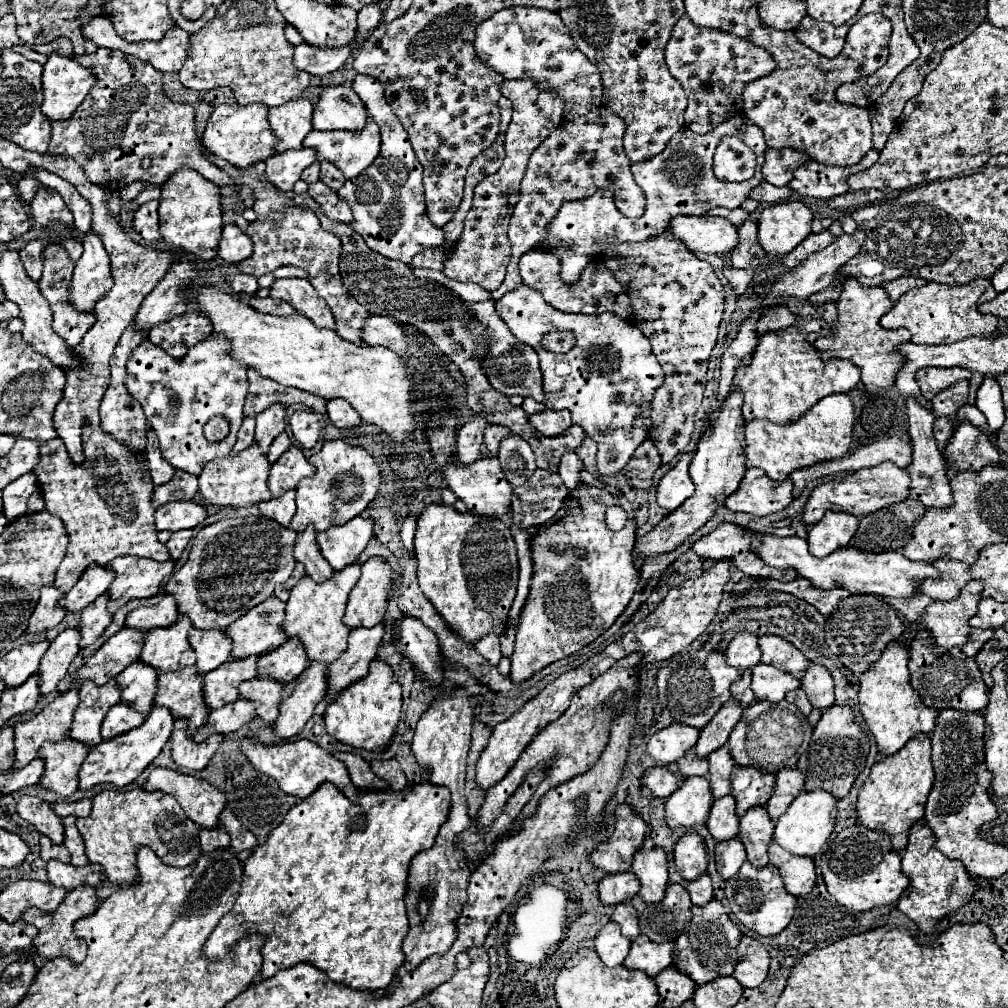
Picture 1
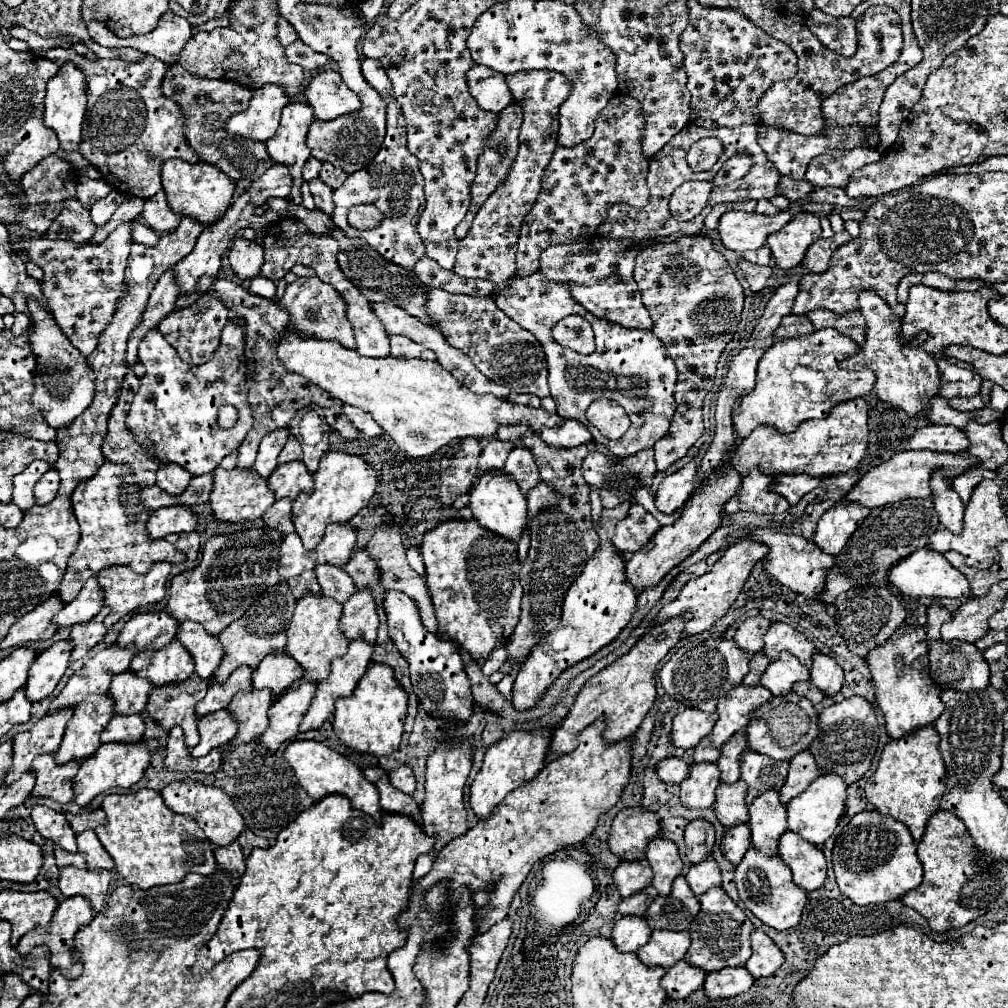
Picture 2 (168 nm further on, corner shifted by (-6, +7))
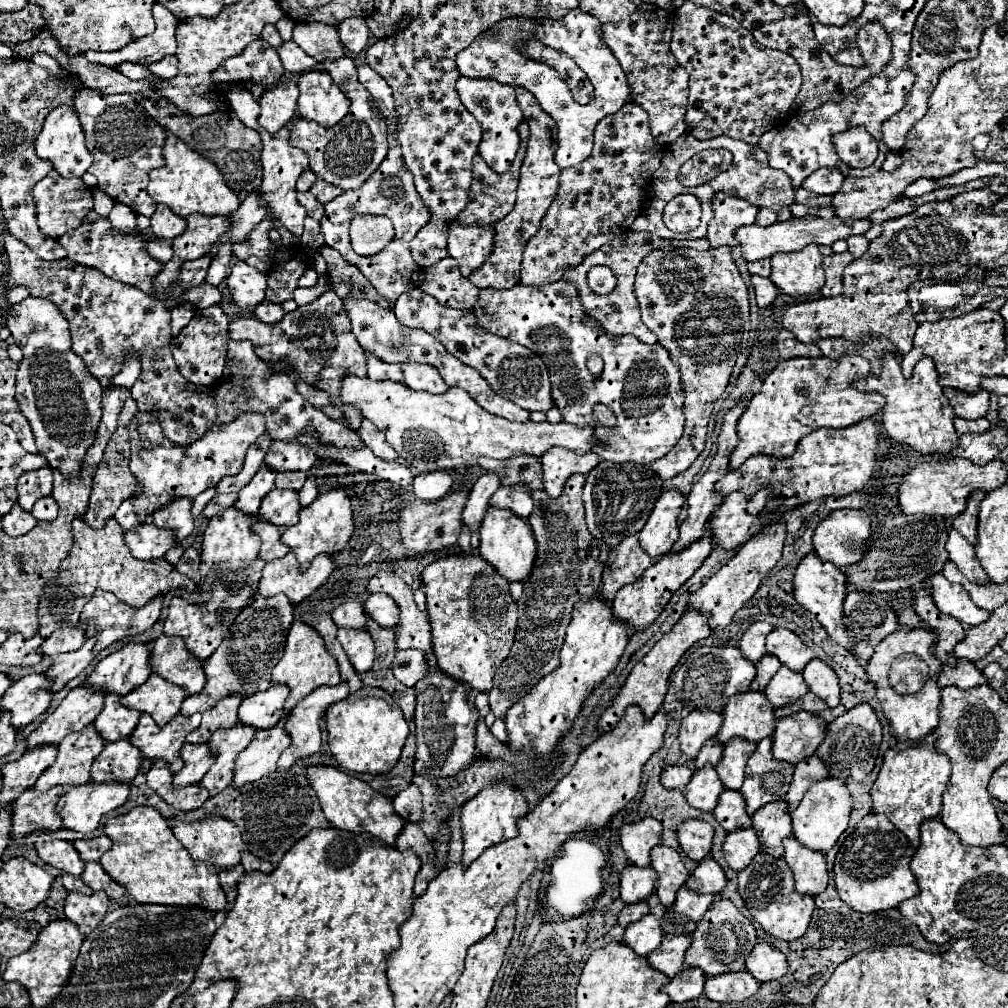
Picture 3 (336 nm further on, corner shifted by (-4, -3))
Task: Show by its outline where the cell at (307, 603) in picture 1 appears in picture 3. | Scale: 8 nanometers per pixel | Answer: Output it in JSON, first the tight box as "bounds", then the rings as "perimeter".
{"bounds":[272,621,340,713],"perimeter":[[[296,621],[286,637],[286,649],[284,657],[278,661],[278,665],[272,671],[272,683],[282,683],[288,685],[290,695],[284,703],[284,713],[290,713],[298,701],[302,701],[310,691],[322,687],[322,685],[338,685],[340,683],[340,673],[338,673],[338,663],[336,659],[328,653],[322,637],[316,633],[306,623]]]}

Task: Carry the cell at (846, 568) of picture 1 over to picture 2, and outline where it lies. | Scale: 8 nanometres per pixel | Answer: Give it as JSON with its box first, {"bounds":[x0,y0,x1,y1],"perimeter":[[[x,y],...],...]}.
{"bounds":[886,549,970,597],"perimeter":[[[918,549],[910,553],[910,557],[898,561],[898,565],[892,565],[886,579],[906,597],[970,597],[970,585],[966,577],[954,569],[942,553],[932,553],[930,549]]]}

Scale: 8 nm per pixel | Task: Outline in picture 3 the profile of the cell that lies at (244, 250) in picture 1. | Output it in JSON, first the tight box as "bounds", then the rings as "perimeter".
{"bounds":[226,261,266,309],"perimeter":[[[236,261],[232,265],[232,273],[226,279],[232,301],[242,309],[254,309],[264,301],[266,293],[266,275],[246,265],[244,261]]]}

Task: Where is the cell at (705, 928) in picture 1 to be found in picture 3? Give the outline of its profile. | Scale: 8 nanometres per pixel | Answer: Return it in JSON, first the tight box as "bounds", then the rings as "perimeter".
{"bounds":[686,899,758,977],"perimeter":[[[716,899],[708,913],[700,919],[696,931],[692,933],[692,945],[686,951],[686,963],[690,967],[700,967],[708,977],[730,973],[730,971],[744,971],[744,959],[756,947],[758,935],[750,919],[746,919],[732,901]]]}

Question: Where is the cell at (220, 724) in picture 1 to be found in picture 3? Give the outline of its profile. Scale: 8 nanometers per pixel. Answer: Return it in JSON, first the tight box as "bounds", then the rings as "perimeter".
{"bounds":[172,743,214,789],"perimeter":[[[186,743],[182,747],[182,751],[180,751],[180,757],[184,761],[184,767],[172,779],[172,783],[174,783],[176,789],[188,787],[188,785],[196,785],[204,777],[204,773],[208,771],[208,767],[214,763],[212,753],[208,751],[206,743],[202,743],[202,745]]]}

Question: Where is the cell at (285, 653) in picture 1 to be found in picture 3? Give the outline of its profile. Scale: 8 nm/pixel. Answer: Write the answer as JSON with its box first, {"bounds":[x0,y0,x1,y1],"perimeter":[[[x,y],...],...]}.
{"bounds":[238,685,288,729],"perimeter":[[[272,685],[268,691],[244,697],[238,709],[238,723],[254,729],[270,729],[280,721],[286,699],[288,687],[284,685]]]}

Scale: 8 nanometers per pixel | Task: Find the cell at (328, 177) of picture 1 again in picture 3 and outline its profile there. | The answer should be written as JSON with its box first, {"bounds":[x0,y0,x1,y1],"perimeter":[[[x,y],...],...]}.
{"bounds":[310,179,342,203],"perimeter":[[[316,179],[316,183],[310,187],[310,193],[312,193],[320,203],[328,203],[330,199],[336,199],[336,197],[342,193],[342,189],[336,187],[336,185],[326,183],[324,179]]]}

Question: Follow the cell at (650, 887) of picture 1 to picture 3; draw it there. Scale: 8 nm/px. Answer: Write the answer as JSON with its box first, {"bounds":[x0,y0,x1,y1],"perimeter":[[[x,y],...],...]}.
{"bounds":[652,845,688,905],"perimeter":[[[656,845],[652,849],[652,867],[658,873],[658,897],[662,905],[672,905],[676,891],[686,883],[688,869],[684,867],[680,853],[666,845]]]}

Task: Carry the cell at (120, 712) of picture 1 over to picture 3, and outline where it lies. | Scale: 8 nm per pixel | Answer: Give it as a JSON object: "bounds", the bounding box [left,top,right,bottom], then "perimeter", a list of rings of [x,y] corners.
{"bounds":[90,739,142,783],"perimeter":[[[120,739],[120,743],[106,743],[102,753],[92,763],[90,781],[94,783],[132,783],[136,773],[140,771],[142,755],[128,741]]]}

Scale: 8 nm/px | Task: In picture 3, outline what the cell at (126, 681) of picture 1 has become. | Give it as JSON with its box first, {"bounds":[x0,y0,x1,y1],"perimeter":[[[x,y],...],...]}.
{"bounds":[94,693,140,743],"perimeter":[[[112,693],[112,695],[106,695],[104,707],[94,721],[94,727],[106,743],[114,743],[130,737],[132,731],[136,729],[138,719],[140,719],[140,713],[120,705],[120,697]]]}

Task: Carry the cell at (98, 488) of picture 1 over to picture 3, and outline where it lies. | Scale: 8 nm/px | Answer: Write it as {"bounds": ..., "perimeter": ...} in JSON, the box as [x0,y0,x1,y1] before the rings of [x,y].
{"bounds":[38,519,196,639],"perimeter":[[[74,519],[72,533],[74,533],[74,545],[70,549],[70,555],[60,563],[60,573],[56,577],[56,583],[54,581],[48,583],[50,599],[38,601],[38,623],[40,623],[38,633],[44,639],[52,631],[56,631],[64,625],[76,625],[84,603],[88,603],[88,599],[92,599],[96,589],[114,593],[122,603],[126,603],[134,609],[142,607],[150,599],[160,597],[172,589],[186,589],[188,593],[196,591],[196,583],[190,581],[188,577],[180,575],[176,571],[176,567],[170,565],[168,561],[134,559],[122,537],[124,529],[114,519],[110,519],[104,529],[92,529],[84,521]]]}

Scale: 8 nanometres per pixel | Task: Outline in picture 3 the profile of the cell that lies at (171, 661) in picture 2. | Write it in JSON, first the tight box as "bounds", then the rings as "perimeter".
{"bounds":[120,673,186,727],"perimeter":[[[152,673],[144,685],[120,697],[120,703],[124,703],[124,707],[136,709],[138,713],[152,715],[156,725],[164,727],[168,721],[174,719],[174,715],[178,715],[184,699],[186,691]]]}

